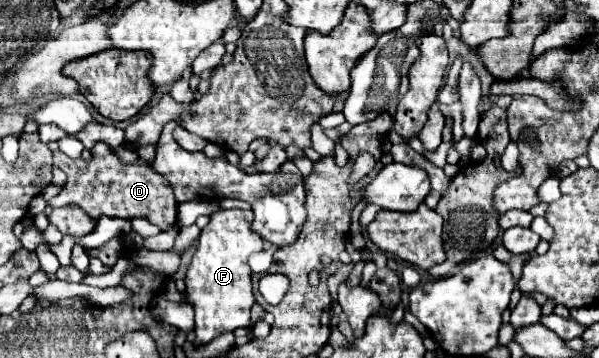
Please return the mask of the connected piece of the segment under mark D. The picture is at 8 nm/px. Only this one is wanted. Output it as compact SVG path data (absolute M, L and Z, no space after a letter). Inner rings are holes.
M97 141L91 149L91 159L87 163L85 159L67 157L63 151L55 151L53 161L55 167L67 173L65 187L59 195L51 199L53 207L79 207L93 221L99 221L101 215L121 219L143 217L157 225L161 231L167 231L177 223L177 201L171 185L165 177L161 177L161 173L155 173L153 165L149 165L141 157L135 163L123 163L107 143Z

